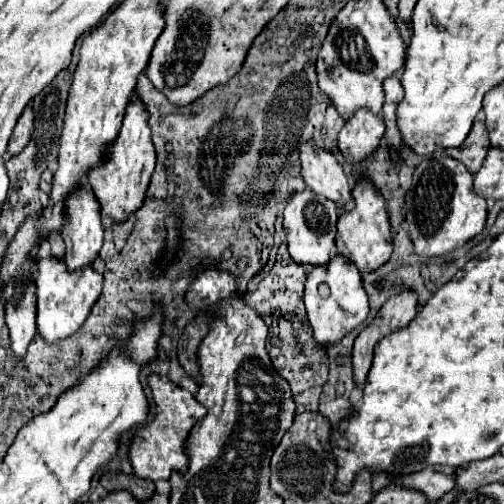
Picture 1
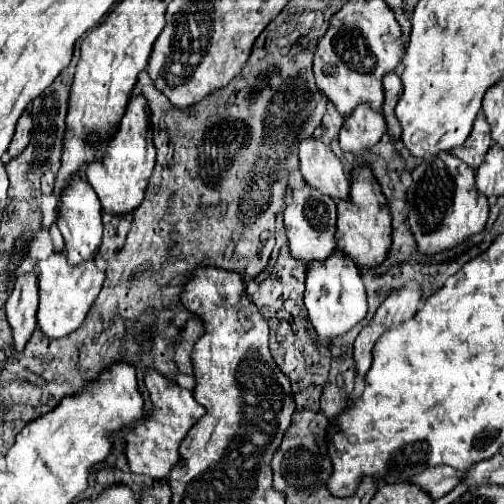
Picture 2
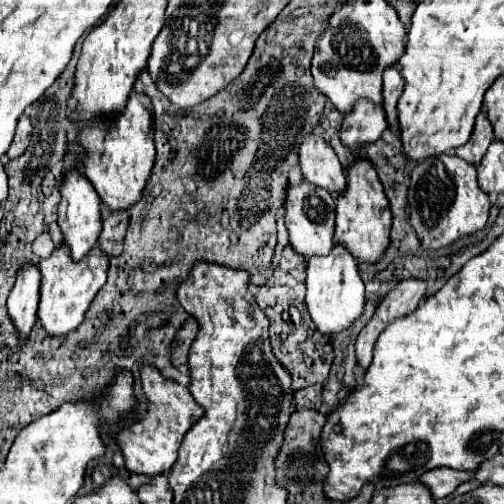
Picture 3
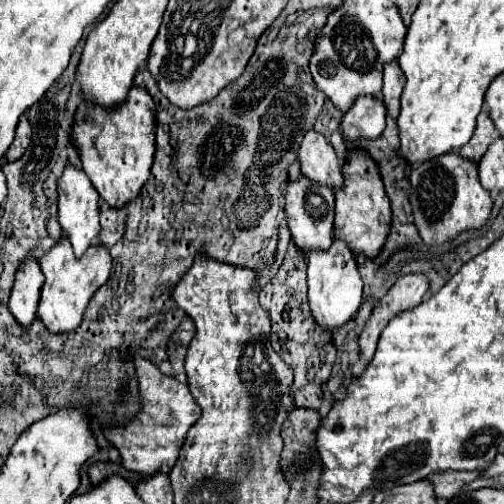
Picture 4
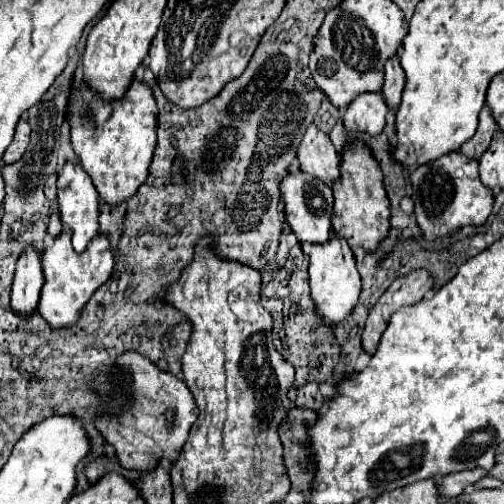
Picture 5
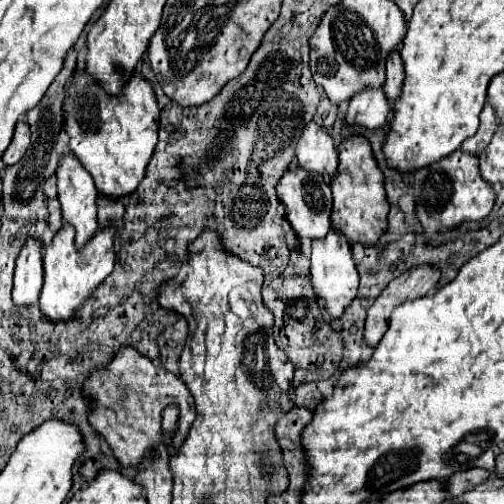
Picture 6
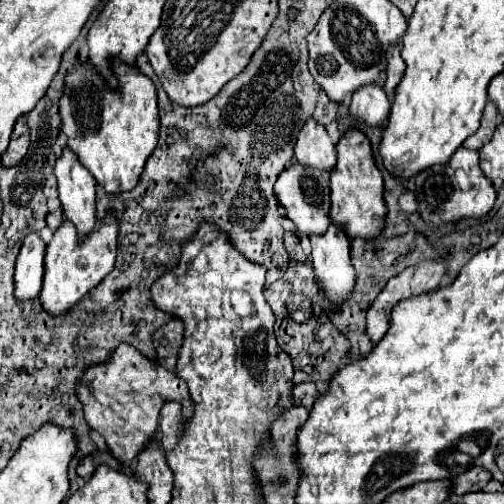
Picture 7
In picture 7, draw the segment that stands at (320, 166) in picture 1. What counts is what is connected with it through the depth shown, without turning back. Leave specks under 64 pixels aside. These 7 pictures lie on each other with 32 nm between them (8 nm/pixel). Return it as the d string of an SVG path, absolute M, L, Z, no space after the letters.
M308 118L302 130L298 132L294 156L300 164L308 164L320 170L332 170L332 166L336 164L334 142L330 140L326 128L314 118Z

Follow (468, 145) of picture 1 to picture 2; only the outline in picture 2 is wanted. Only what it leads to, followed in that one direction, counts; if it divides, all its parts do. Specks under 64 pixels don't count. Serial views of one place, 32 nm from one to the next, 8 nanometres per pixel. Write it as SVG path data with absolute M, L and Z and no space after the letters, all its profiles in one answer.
M480 112L476 122L474 122L474 128L472 128L472 134L470 138L466 140L466 144L458 146L452 150L454 156L458 156L460 160L464 160L466 164L470 164L474 170L480 166L480 162L484 160L488 148L492 144L492 138L490 138L490 126L484 118L484 114Z

